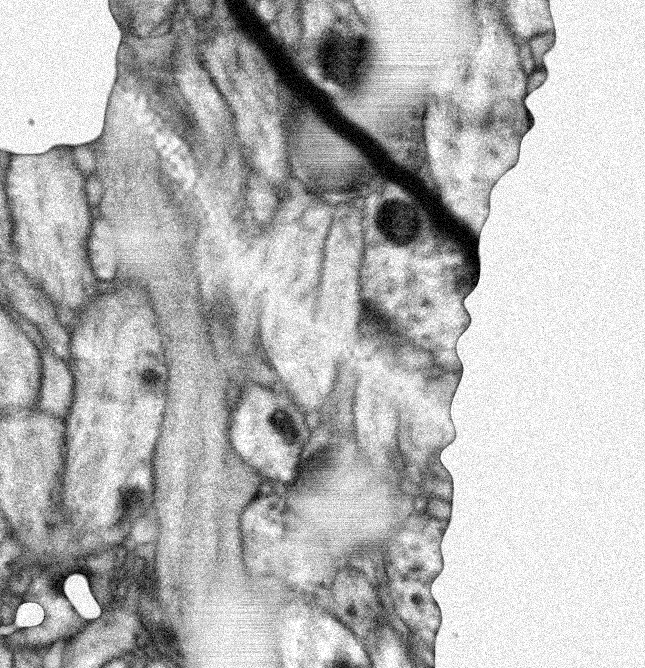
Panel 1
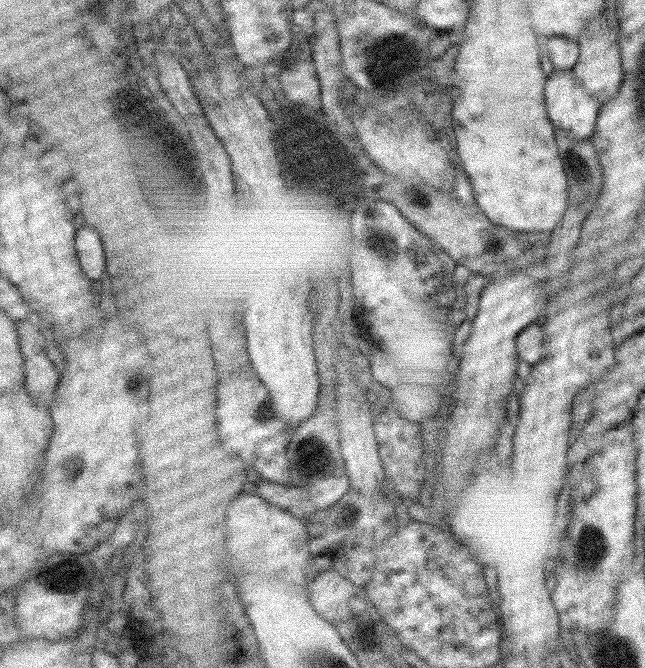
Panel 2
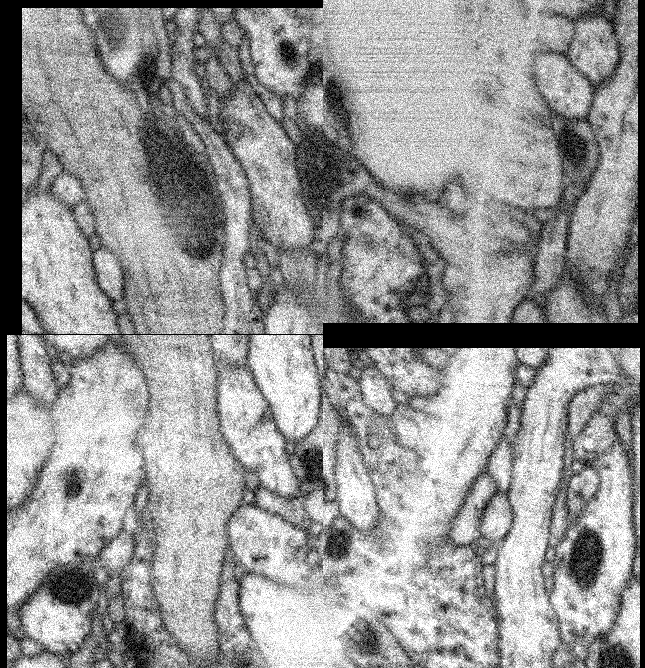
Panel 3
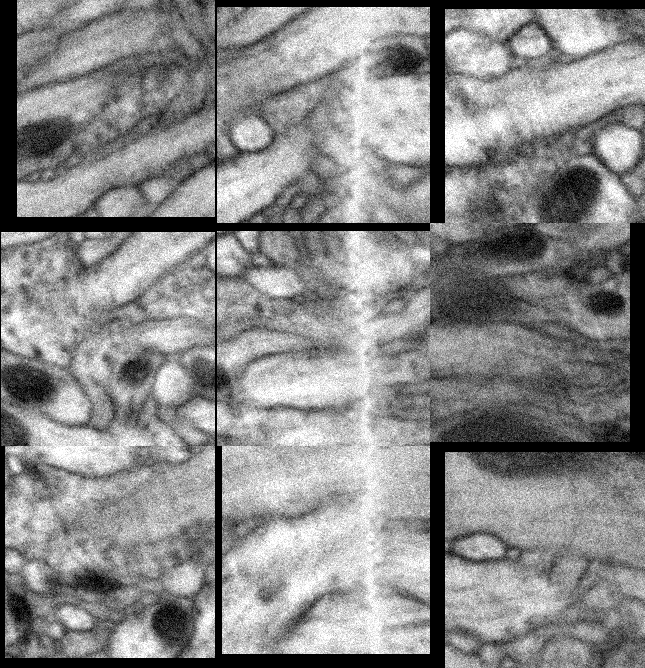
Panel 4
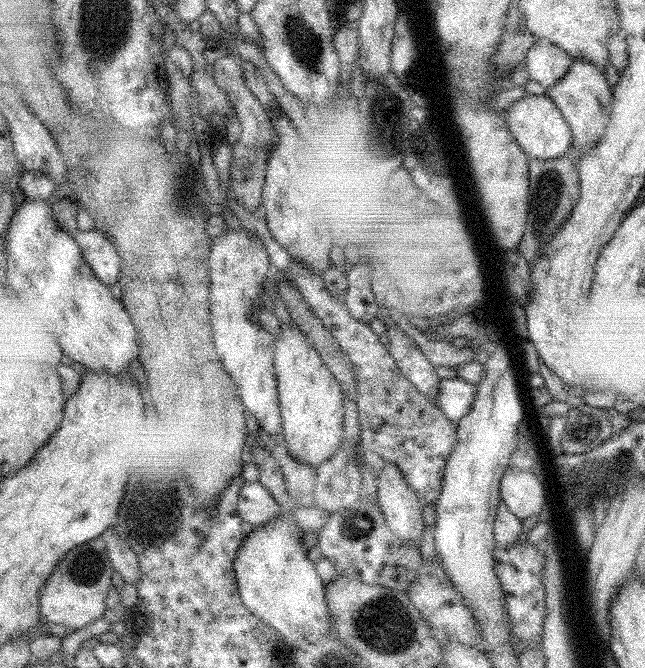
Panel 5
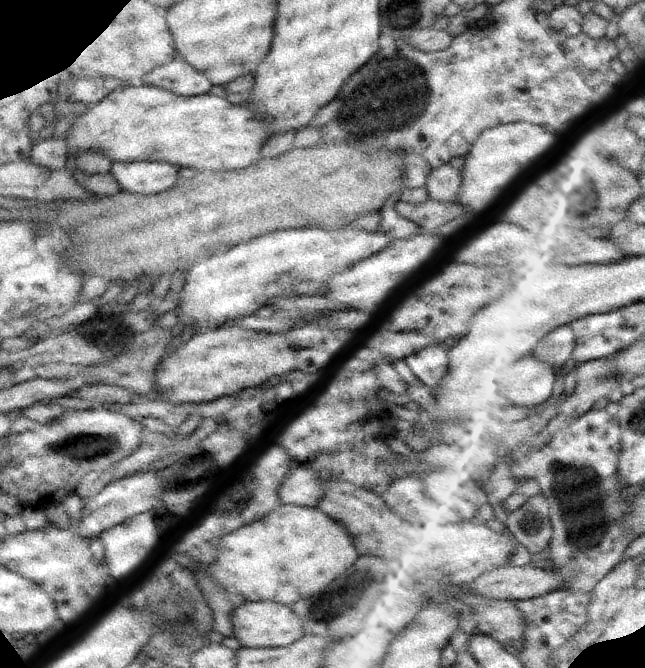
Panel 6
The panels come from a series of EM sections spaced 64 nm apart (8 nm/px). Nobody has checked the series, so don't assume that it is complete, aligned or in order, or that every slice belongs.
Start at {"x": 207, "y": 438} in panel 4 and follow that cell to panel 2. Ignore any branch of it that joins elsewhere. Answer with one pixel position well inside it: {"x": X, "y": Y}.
{"x": 299, "y": 500}

